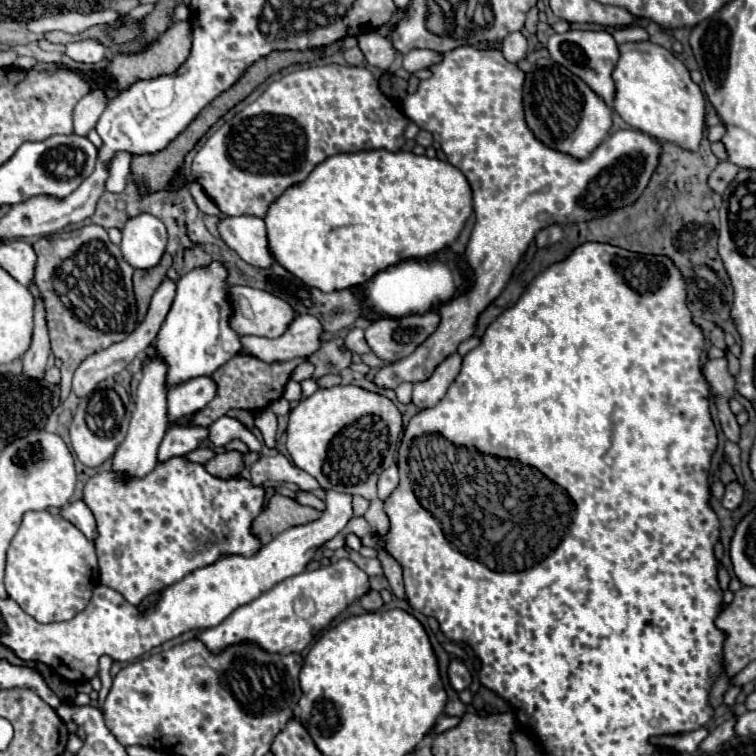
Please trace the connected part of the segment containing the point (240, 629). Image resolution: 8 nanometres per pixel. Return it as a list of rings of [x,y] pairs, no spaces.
[[[342,558],[314,572],[302,572],[298,576],[286,578],[250,604],[236,608],[222,624],[200,632],[196,638],[204,642],[210,652],[220,652],[226,646],[244,640],[256,642],[268,652],[302,652],[306,646],[310,646],[312,638],[320,630],[324,630],[340,612],[344,612],[344,608],[348,608],[352,602],[356,602],[360,596],[366,596],[368,592],[368,574],[360,570],[352,560]]]

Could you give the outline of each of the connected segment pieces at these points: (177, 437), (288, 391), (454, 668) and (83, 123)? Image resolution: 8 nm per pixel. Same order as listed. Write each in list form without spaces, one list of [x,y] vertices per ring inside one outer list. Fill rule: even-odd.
[[[176,422],[168,428],[160,450],[158,450],[158,460],[164,462],[172,456],[186,456],[188,452],[196,450],[202,440],[206,440],[208,428],[196,428],[196,424],[188,422]]]
[[[290,379],[285,386],[283,397],[289,402],[301,400],[302,390],[301,390],[300,383]]]
[[[452,660],[450,662],[450,668],[448,668],[448,678],[450,678],[450,684],[456,692],[462,692],[464,688],[468,688],[472,684],[472,676],[468,672],[468,668],[460,662],[460,660]]]
[[[94,90],[86,94],[76,106],[74,106],[74,134],[86,136],[90,128],[96,126],[96,120],[106,108],[106,96],[102,90]]]

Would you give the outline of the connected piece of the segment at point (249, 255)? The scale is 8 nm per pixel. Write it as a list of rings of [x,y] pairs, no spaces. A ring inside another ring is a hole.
[[[236,216],[222,218],[220,224],[222,240],[246,262],[254,268],[268,268],[274,264],[274,256],[268,248],[268,234],[264,220],[254,216]]]

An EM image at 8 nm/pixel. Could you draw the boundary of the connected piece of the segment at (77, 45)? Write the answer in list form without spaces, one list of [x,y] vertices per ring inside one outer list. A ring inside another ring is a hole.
[[[84,40],[84,42],[74,42],[68,44],[64,54],[68,58],[72,58],[74,62],[82,62],[82,64],[96,64],[106,56],[106,46],[102,46],[96,40]]]

